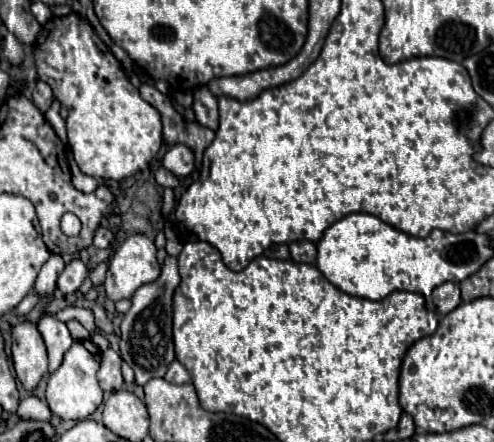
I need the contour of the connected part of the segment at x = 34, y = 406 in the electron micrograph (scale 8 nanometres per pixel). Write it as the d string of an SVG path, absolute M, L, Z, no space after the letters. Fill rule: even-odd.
M28 396L20 402L18 406L18 412L16 412L22 420L40 420L40 422L50 422L52 418L52 412L48 410L46 404L42 404L36 396Z

